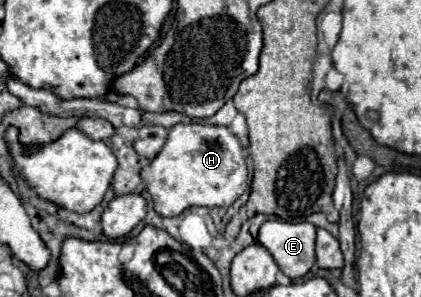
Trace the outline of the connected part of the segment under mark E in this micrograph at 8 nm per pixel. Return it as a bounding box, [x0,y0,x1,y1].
[258,221,316,279]

